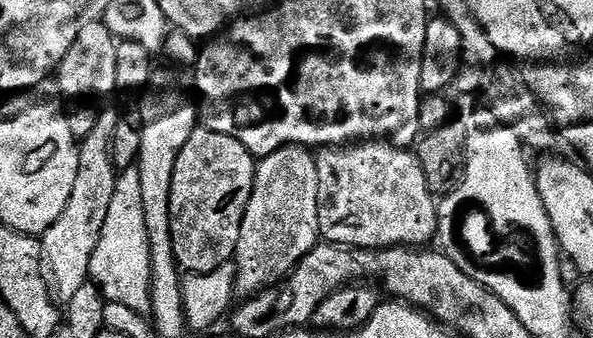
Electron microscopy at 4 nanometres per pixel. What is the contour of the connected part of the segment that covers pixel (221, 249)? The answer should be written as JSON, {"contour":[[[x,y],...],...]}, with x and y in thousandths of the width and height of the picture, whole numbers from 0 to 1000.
{"contour":[[[334,379],[319,405],[315,426],[309,426],[309,450],[302,450],[288,533],[288,722],[298,784],[307,802],[319,799],[312,805],[325,817],[354,811],[395,772],[410,639],[423,592],[432,518],[428,459],[410,426],[403,426],[403,414]]]}

